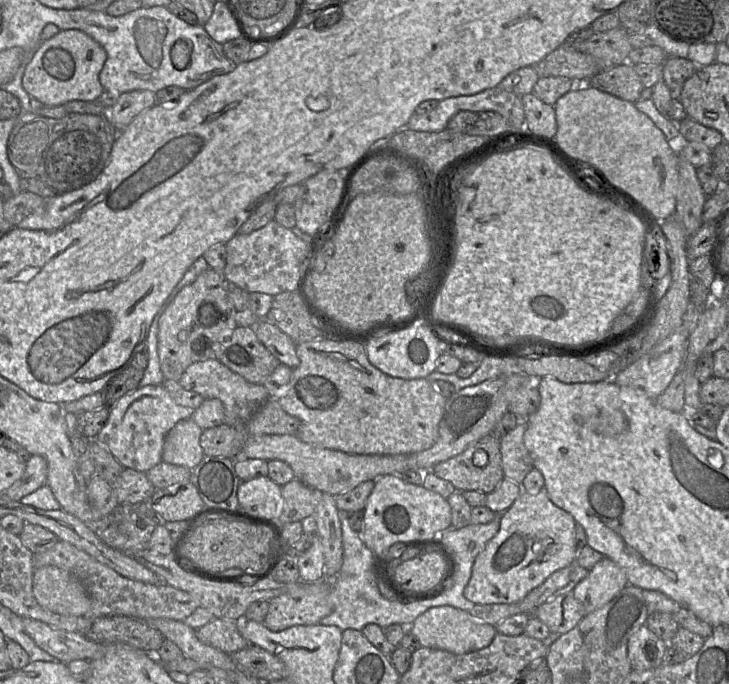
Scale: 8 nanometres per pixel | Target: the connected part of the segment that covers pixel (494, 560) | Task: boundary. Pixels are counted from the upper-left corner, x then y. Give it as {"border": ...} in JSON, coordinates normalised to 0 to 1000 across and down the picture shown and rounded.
{"border":[[[746,712],[738,721],[716,718],[693,749],[682,751],[687,751],[684,775],[654,811],[646,845],[636,861],[636,871],[652,883],[705,882],[715,877],[757,838],[785,826],[793,804],[789,795],[790,760],[756,732]]]}

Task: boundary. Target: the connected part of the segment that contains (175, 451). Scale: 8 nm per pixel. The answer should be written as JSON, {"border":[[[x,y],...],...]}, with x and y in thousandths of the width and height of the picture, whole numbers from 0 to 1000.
{"border":[[[261,611],[243,617],[226,639],[222,674],[266,686],[280,668],[274,651],[277,632],[278,627]]]}

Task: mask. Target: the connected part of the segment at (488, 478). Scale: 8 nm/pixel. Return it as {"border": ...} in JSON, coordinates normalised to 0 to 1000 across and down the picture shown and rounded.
{"border":[[[675,635],[647,648],[634,662],[598,678],[591,687],[599,697],[616,703],[627,718],[657,718],[669,722],[691,700],[686,643]]]}

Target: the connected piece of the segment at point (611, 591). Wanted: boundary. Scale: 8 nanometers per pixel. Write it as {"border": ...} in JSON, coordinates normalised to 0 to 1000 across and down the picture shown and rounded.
{"border":[[[830,813],[789,857],[786,868],[801,886],[804,899],[834,882],[861,851],[857,835]]]}

